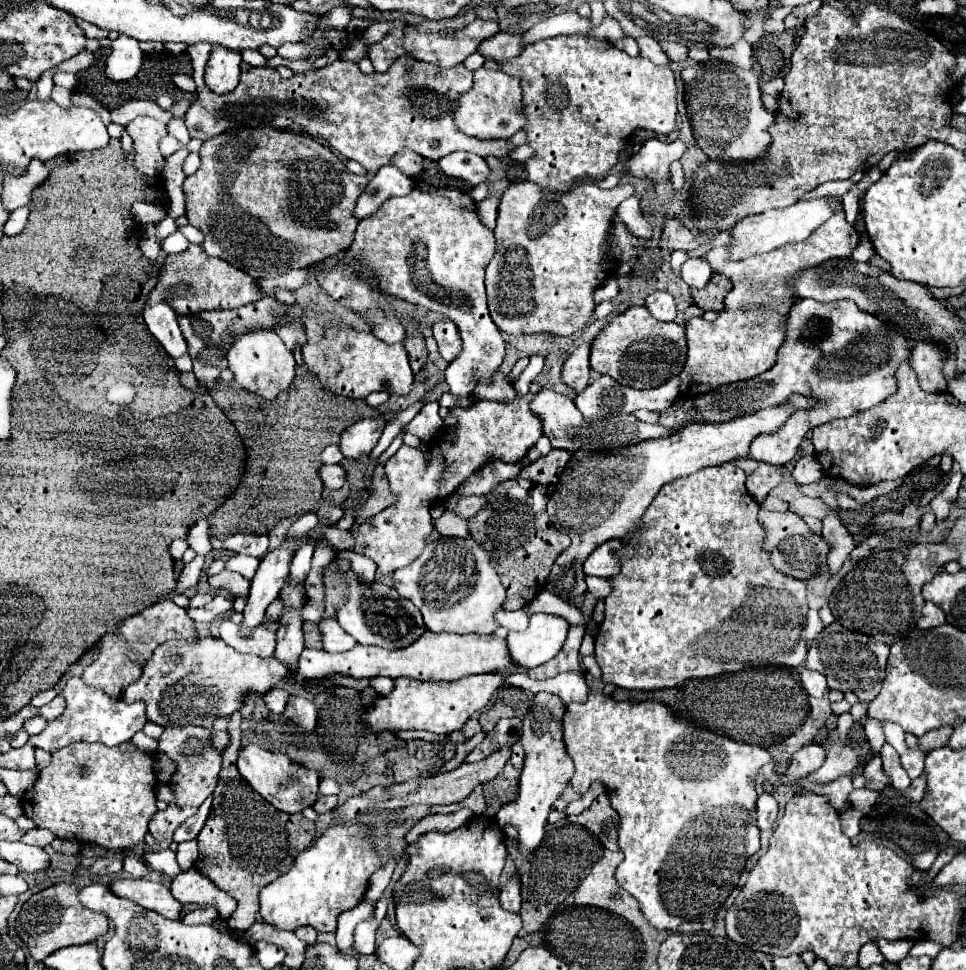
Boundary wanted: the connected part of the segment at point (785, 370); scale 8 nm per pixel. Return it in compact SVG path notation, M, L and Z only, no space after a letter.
M797 298L789 312L787 342L777 354L771 370L735 384L725 384L695 400L695 418L705 422L725 422L737 416L753 414L767 406L787 402L791 392L817 398L819 404L807 412L795 412L777 434L763 434L751 444L751 460L785 466L795 456L807 430L825 424L833 418L847 418L861 410L873 408L897 392L897 366L909 362L913 342L903 334L889 332L887 326L873 314L857 308L853 300L831 302L829 314L803 316L803 300Z

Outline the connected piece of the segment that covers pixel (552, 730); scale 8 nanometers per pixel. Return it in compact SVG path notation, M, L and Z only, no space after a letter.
M539 692L533 698L533 706L523 718L521 746L525 750L525 764L519 776L519 798L511 804L505 804L495 814L499 826L513 824L519 830L517 840L519 840L519 850L523 854L533 852L543 840L547 814L574 774L573 760L569 758L563 742L563 712L565 712L565 704L555 694Z

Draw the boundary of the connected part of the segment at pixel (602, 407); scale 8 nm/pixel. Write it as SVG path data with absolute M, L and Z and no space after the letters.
M601 376L593 384L589 384L581 394L577 394L575 406L579 408L583 418L589 420L589 418L605 418L605 416L613 416L613 414L629 414L629 412L635 412L639 408L667 410L677 400L677 396L679 396L679 376L673 376L663 386L657 386L651 390L635 390L629 386L621 386L611 376Z

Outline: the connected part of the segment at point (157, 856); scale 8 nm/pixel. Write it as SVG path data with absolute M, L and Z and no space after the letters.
M171 850L149 852L149 854L145 854L145 860L153 870L165 874L171 880L181 872L181 868L177 866L177 860L175 860L175 852L171 852Z

